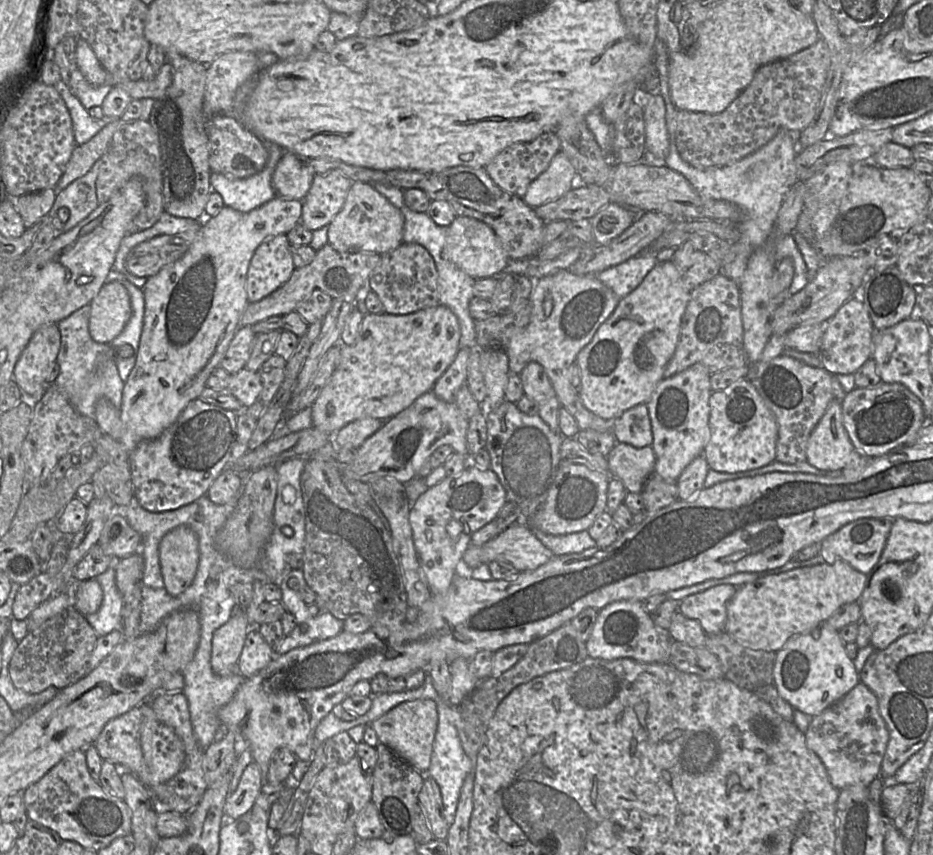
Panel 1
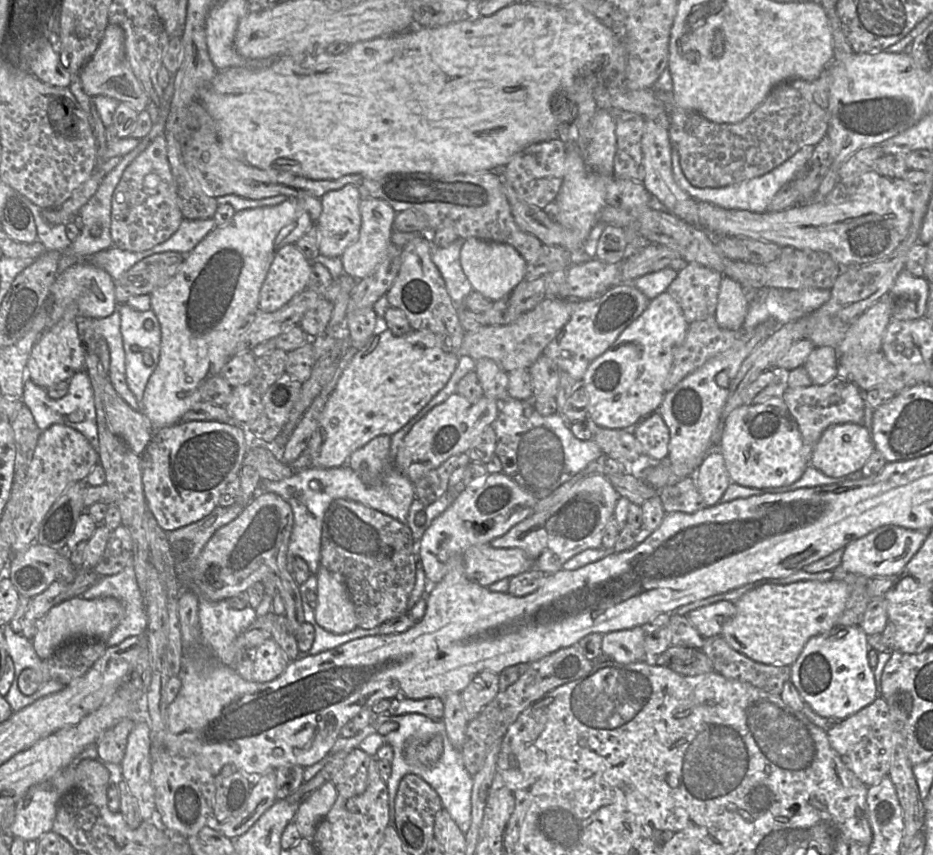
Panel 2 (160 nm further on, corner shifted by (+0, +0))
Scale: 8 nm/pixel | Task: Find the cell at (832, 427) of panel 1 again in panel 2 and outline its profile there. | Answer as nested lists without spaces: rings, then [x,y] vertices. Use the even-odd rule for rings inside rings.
[[[833,425],[821,435],[810,465],[829,477],[840,478],[860,471],[874,451],[870,431],[864,425]]]

